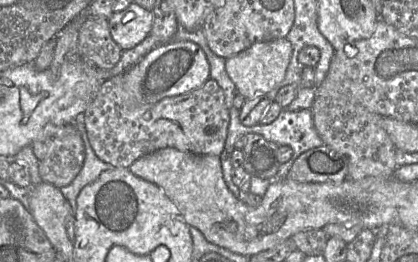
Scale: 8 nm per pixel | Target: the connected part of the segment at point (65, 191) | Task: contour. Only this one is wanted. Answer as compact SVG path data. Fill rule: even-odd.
M78 114L72 123L76 125L84 142L85 160L81 171L75 179L68 186L60 188L60 191L70 203L74 213L77 208L77 198L81 190L88 184L94 182L102 172L111 170L114 166L100 160L93 151L84 125L84 114Z

